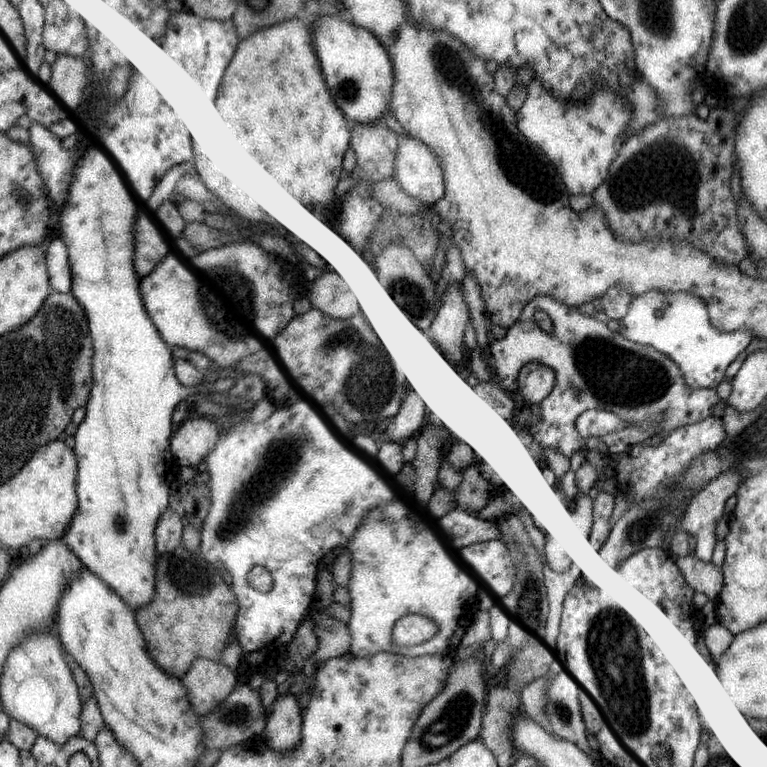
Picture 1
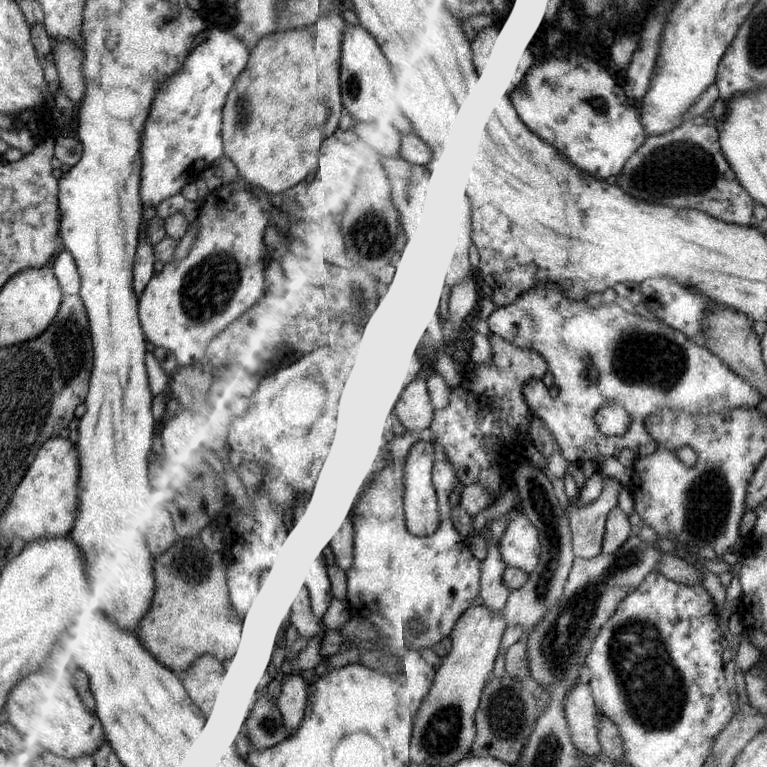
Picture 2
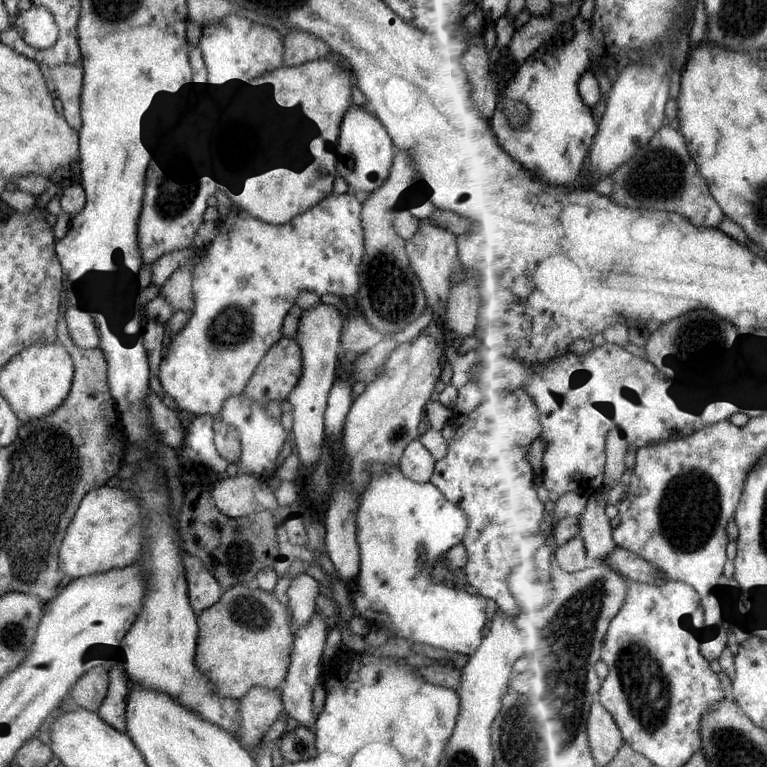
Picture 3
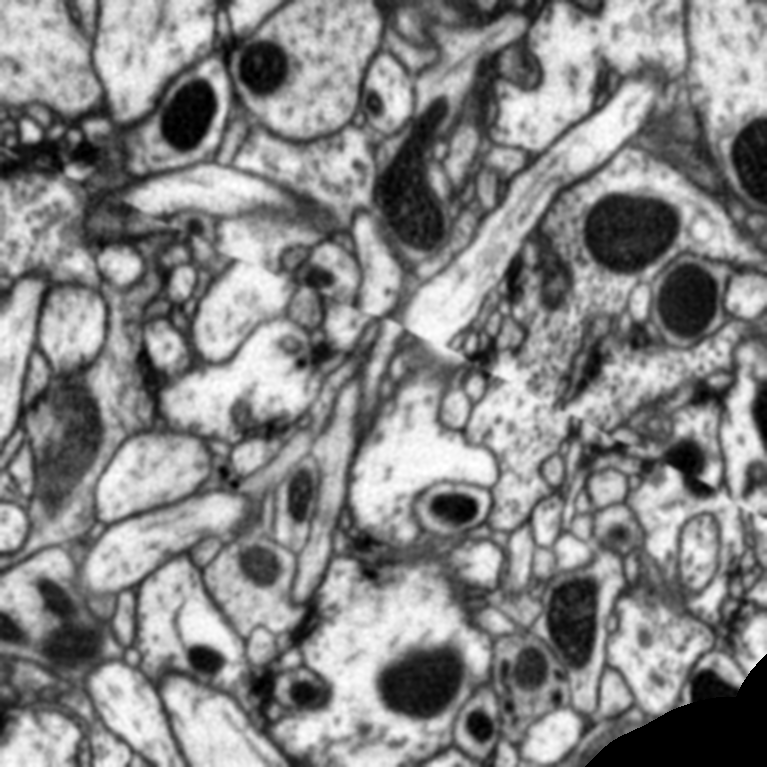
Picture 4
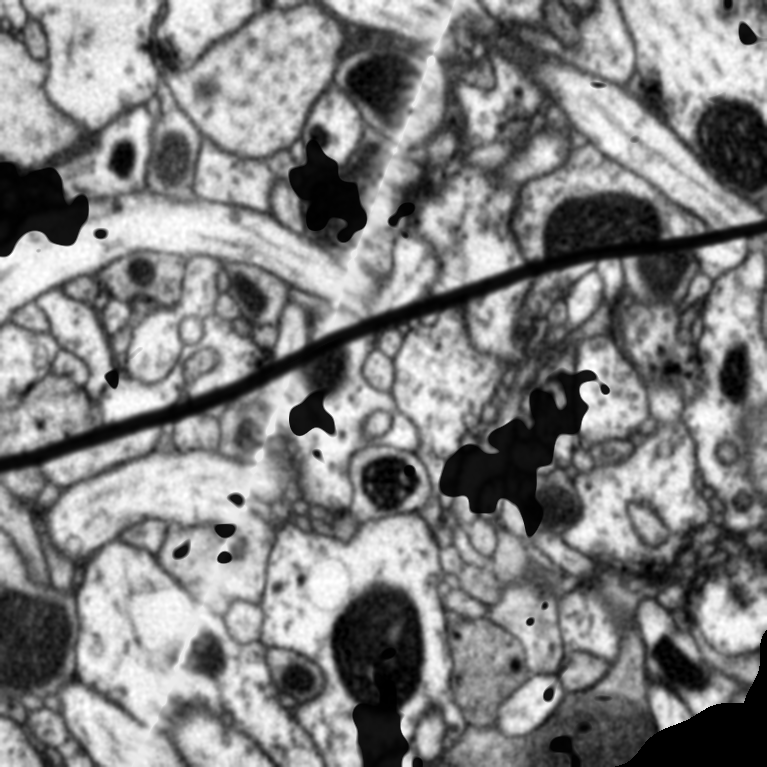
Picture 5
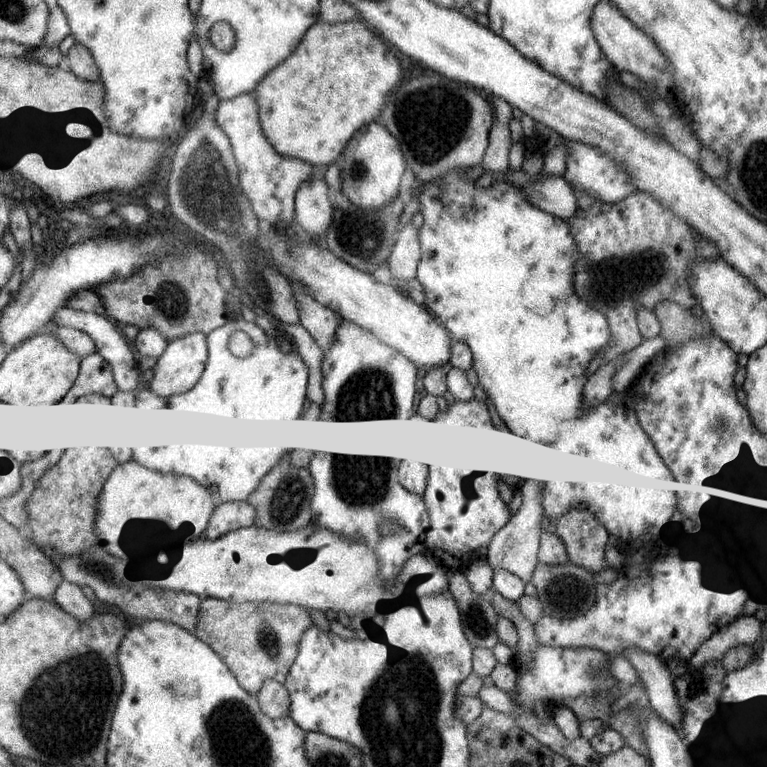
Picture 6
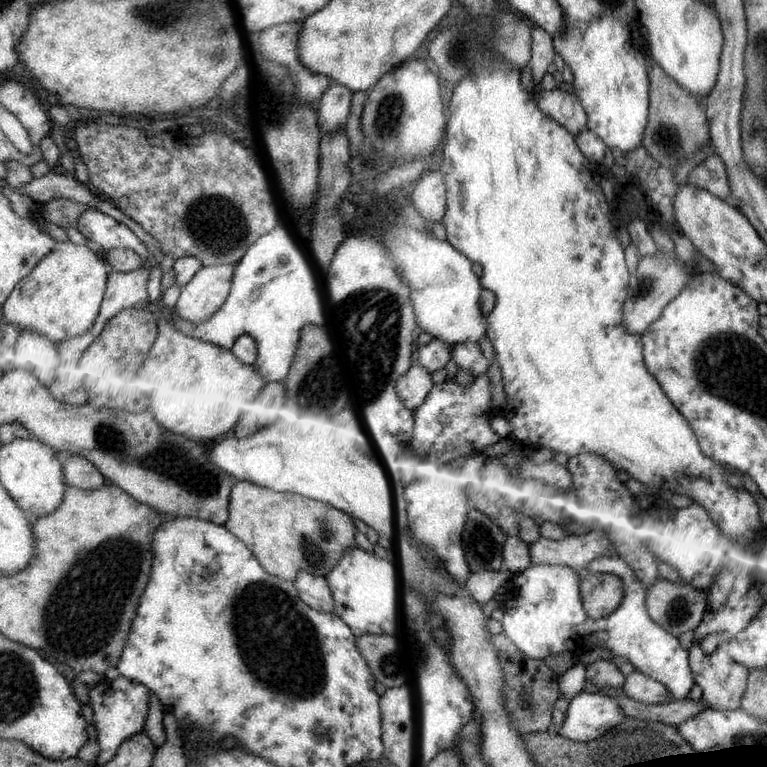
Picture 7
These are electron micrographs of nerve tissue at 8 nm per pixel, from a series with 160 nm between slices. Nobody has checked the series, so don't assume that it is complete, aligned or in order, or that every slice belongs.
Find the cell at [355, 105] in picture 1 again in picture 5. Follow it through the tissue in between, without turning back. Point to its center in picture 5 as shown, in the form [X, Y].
[336, 127]

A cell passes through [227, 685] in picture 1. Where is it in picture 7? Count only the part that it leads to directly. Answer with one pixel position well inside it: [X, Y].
[317, 591]

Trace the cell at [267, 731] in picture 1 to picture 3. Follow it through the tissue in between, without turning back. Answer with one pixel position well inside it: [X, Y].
[306, 674]

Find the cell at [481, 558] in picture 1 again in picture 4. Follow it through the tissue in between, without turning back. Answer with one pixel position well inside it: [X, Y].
[545, 518]

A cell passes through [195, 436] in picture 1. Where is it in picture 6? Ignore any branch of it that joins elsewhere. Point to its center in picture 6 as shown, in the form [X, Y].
[228, 518]

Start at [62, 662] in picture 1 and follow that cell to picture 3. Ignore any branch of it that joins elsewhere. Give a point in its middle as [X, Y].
[109, 764]

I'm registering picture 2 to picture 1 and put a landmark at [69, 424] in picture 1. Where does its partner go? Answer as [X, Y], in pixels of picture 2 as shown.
[64, 424]

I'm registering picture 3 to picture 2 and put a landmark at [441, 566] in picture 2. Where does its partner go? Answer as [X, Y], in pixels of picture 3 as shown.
[447, 611]

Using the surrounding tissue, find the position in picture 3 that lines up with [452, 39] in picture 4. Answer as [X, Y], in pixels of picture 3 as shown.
[439, 104]

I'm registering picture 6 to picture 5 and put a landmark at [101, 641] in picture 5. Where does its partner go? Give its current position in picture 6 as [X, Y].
[131, 706]

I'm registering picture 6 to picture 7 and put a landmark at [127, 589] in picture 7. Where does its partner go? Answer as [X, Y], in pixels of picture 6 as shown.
[112, 696]

